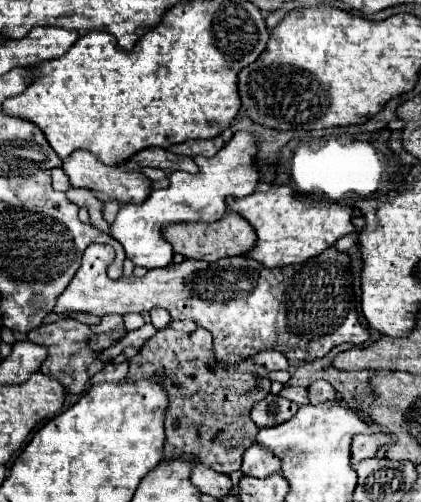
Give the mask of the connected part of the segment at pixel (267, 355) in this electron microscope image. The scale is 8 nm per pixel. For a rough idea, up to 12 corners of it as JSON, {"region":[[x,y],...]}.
{"region":[[171,320],[127,382],[169,396],[167,442],[221,474],[259,428],[275,350],[223,368],[211,334]]}

